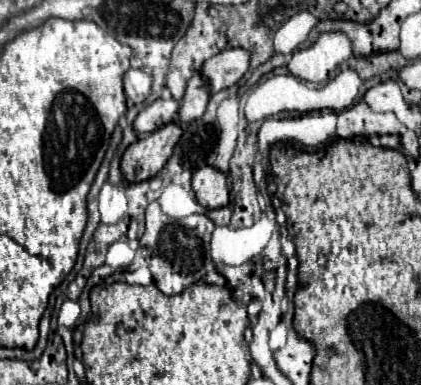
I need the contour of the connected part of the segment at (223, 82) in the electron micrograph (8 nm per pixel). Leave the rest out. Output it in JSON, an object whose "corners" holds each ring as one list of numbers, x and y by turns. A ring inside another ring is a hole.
{"corners":[[225,49,207,59,199,73,203,75,211,93,223,91,235,85,249,67,249,53,245,49]]}

